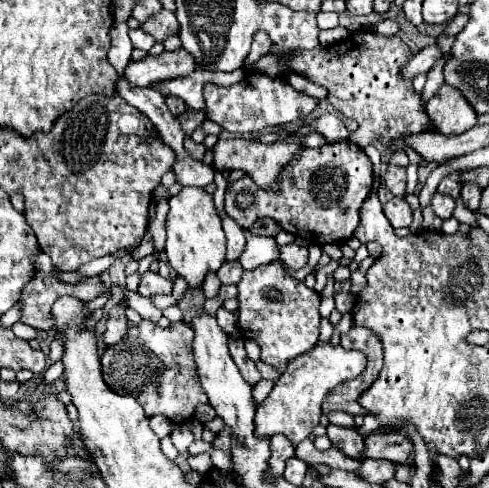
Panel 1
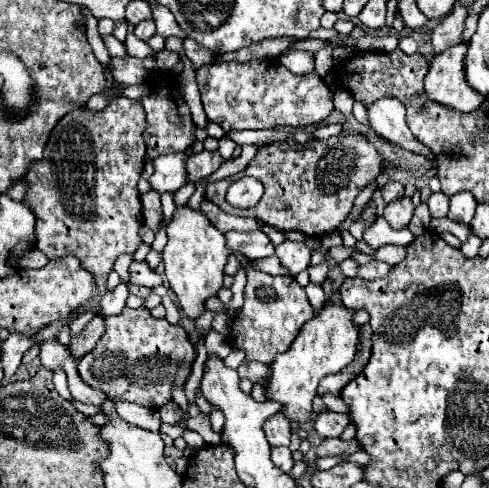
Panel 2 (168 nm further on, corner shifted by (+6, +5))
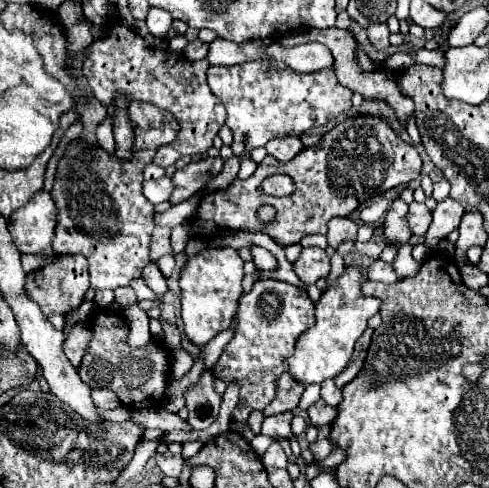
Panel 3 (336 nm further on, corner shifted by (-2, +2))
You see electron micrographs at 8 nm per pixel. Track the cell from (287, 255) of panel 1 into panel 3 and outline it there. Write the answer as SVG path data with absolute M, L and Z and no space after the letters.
M306 247L302 249L294 273L306 285L314 285L318 279L326 279L330 273L330 255L320 247Z

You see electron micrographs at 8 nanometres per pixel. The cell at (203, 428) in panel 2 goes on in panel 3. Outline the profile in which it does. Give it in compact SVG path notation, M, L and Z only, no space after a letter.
M204 371L190 389L184 393L184 403L188 409L188 423L194 429L206 429L210 427L216 417L222 403L222 395L214 389L214 377L210 371Z

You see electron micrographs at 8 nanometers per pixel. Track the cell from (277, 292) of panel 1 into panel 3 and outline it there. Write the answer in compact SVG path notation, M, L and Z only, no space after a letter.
M260 279L254 283L250 293L240 297L236 321L238 327L234 337L228 341L218 363L214 365L214 375L226 385L240 385L240 401L232 411L232 421L246 421L252 411L264 409L274 399L276 379L288 371L286 357L294 353L300 333L314 325L314 303L310 301L308 293L294 285L276 279Z

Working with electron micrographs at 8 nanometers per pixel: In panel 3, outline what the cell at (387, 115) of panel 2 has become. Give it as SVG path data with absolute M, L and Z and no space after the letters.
M326 27L326 29L306 29L306 31L300 31L300 33L290 33L286 37L282 37L282 45L286 47L292 47L292 45L300 45L300 43L308 43L308 41L318 41L322 45L326 45L330 51L332 51L332 57L334 57L334 71L336 71L336 77L338 81L348 87L350 91L356 91L360 93L364 99L382 99L386 103L390 103L400 121L406 125L406 115L414 111L414 103L412 99L404 97L400 93L400 89L396 87L396 81L394 81L394 75L392 73L368 73L364 71L360 65L358 65L358 59L356 59L356 39L352 37L352 33L344 31L344 29L338 29L338 27Z

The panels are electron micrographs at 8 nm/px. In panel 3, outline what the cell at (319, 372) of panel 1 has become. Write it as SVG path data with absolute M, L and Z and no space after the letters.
M348 265L344 273L322 293L318 305L316 305L316 323L308 331L304 331L296 341L296 351L288 357L290 373L304 381L304 385L310 383L322 383L328 377L336 377L350 361L354 343L358 337L366 331L368 317L376 315L380 309L378 297L368 297L362 293L362 271L360 265Z

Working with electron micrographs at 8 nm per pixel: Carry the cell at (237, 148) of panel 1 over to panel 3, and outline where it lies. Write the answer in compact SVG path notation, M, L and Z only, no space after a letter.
M208 157L202 159L202 161L198 161L198 163L190 163L190 165L186 165L184 169L176 171L176 173L172 175L174 191L172 191L172 195L170 195L168 201L170 201L172 205L186 201L186 199L192 197L194 193L198 193L198 191L206 185L206 181L208 181L210 177L218 175L218 173L222 171L222 165L224 165L224 161L222 161L221 157Z

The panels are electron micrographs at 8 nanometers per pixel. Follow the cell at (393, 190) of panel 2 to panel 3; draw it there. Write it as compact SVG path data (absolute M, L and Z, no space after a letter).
M394 199L390 211L384 217L384 233L386 233L386 239L390 239L392 243L404 245L412 237L406 215L408 215L408 205L400 199Z

